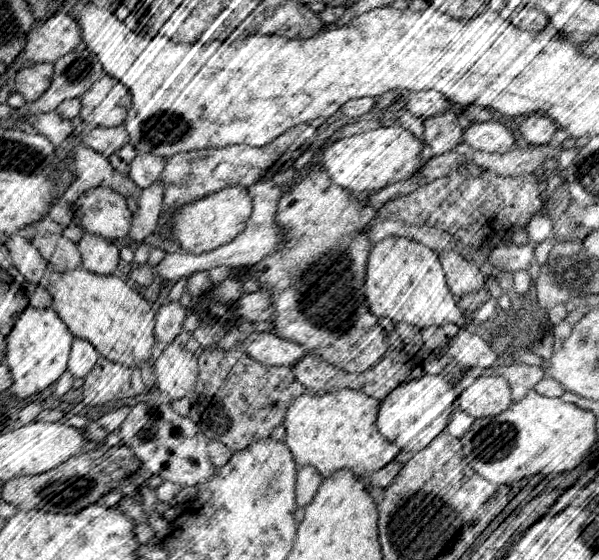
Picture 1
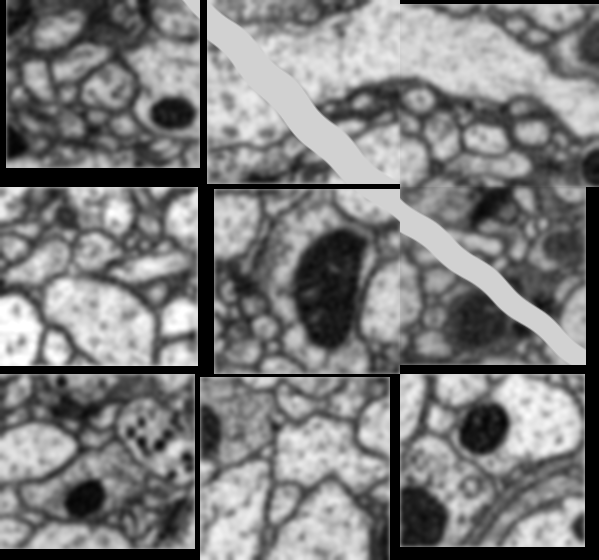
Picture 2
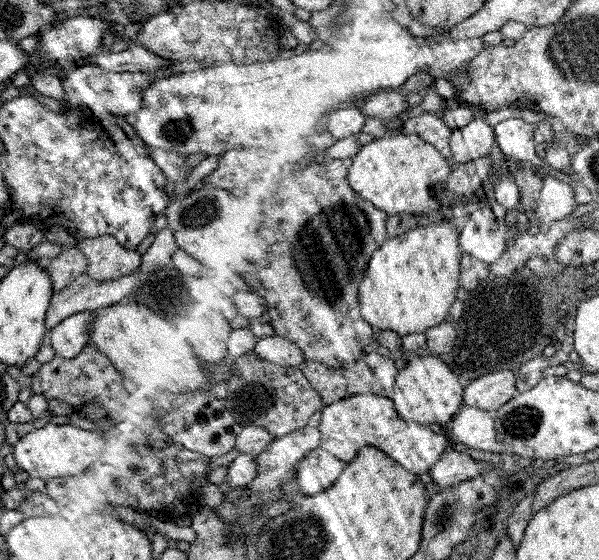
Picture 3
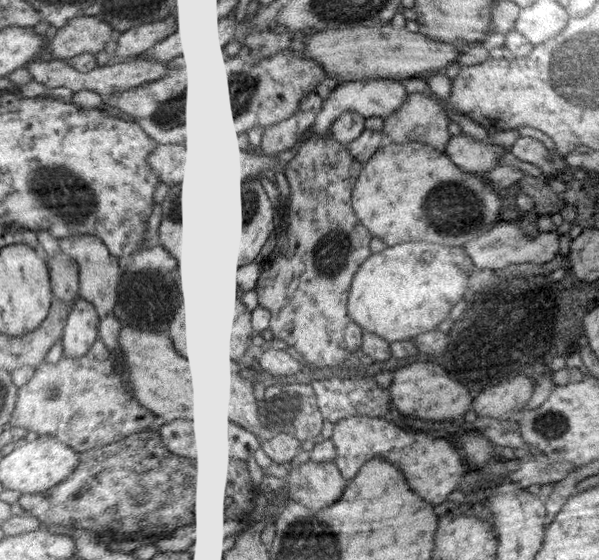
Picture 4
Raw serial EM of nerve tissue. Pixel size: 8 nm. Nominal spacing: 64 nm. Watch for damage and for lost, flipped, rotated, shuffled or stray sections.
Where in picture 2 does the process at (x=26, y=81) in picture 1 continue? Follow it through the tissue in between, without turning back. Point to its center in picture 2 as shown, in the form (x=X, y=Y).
(x=34, y=74)

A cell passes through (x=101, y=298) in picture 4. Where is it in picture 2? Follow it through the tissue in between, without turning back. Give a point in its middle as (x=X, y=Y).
(x=93, y=252)

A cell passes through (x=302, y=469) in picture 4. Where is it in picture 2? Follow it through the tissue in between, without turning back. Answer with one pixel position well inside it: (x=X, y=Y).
(x=286, y=498)

